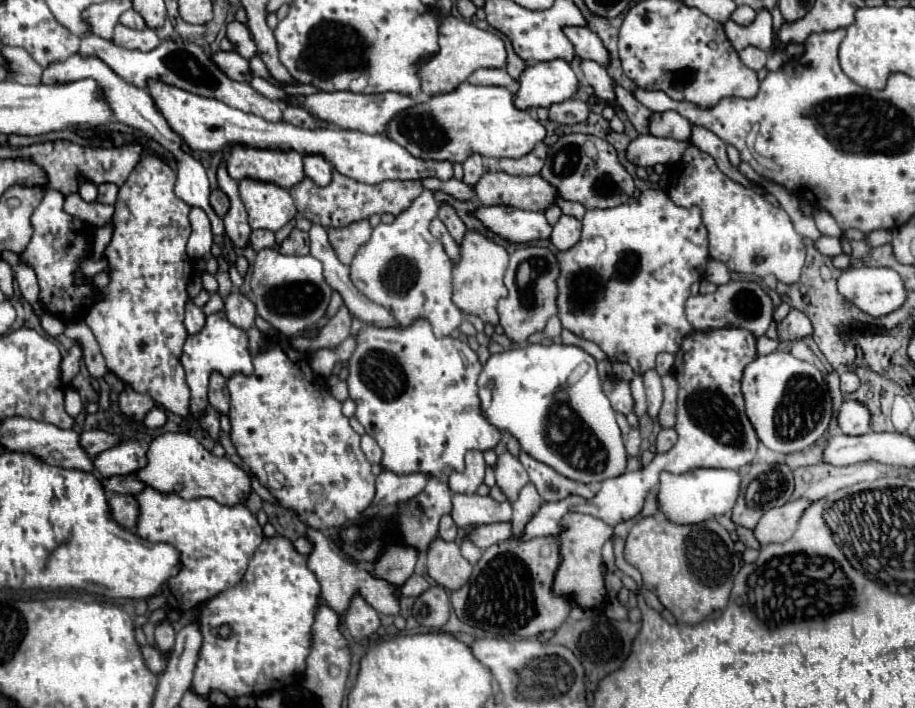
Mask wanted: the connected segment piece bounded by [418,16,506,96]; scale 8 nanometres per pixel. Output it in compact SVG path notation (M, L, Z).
M446 16L438 26L438 46L440 50L432 56L420 60L418 78L422 84L422 92L426 96L444 94L462 84L474 70L478 68L504 68L506 66L506 50L500 36L494 32L484 32L463 18Z

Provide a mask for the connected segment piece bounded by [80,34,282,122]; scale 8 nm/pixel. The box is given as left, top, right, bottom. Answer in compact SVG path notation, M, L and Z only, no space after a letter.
M84 34L80 38L80 56L88 58L88 56L96 56L102 62L106 62L120 78L124 78L126 82L134 84L136 88L148 88L148 80L160 80L166 84L172 84L176 88L182 88L186 92L198 94L198 96L206 96L206 98L216 98L232 108L238 108L242 112L250 112L256 116L262 116L266 120L278 122L282 120L282 106L278 102L268 100L266 96L258 94L256 90L250 88L248 82L234 82L230 78L226 78L218 66L214 66L210 54L200 48L198 44L192 42L176 42L176 40L166 40L162 42L158 48L150 50L150 52L140 52L140 50L128 50L128 48L120 48L116 44L112 44L106 38L100 38L96 34Z

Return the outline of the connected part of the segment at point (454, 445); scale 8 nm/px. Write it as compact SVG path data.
M416 318L406 328L380 328L364 324L356 338L356 350L348 360L348 392L356 402L356 418L366 428L366 434L376 438L382 448L382 466L396 474L422 472L440 482L448 482L452 472L462 470L464 454L470 450L494 448L502 434L490 426L482 412L476 394L476 380L482 372L478 354L460 338L436 338L426 318Z

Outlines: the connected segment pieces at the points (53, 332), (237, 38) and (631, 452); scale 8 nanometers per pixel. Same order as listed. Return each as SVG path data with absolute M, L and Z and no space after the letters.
M46 312L46 314L40 318L40 324L42 324L42 328L44 328L50 336L58 336L58 334L62 334L62 330L64 330L64 322L62 322L58 316L50 314L50 312Z
M232 20L228 26L226 26L226 38L230 40L230 44L234 46L234 52L240 54L242 58L246 60L252 60L254 56L260 54L250 30L246 28L246 24L238 22L238 20Z
M631 428L629 441L626 442L626 450L629 456L638 456L640 453L640 433L638 429Z

